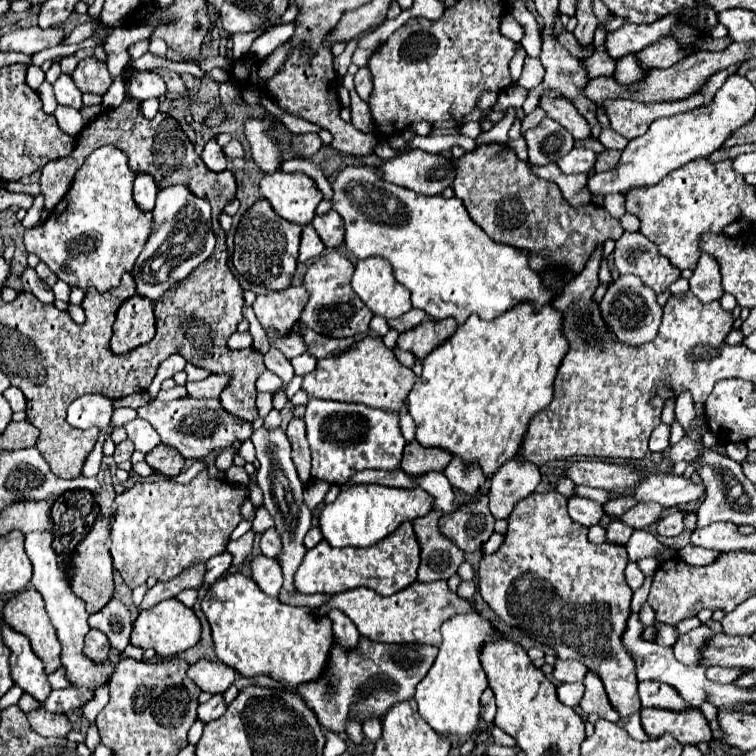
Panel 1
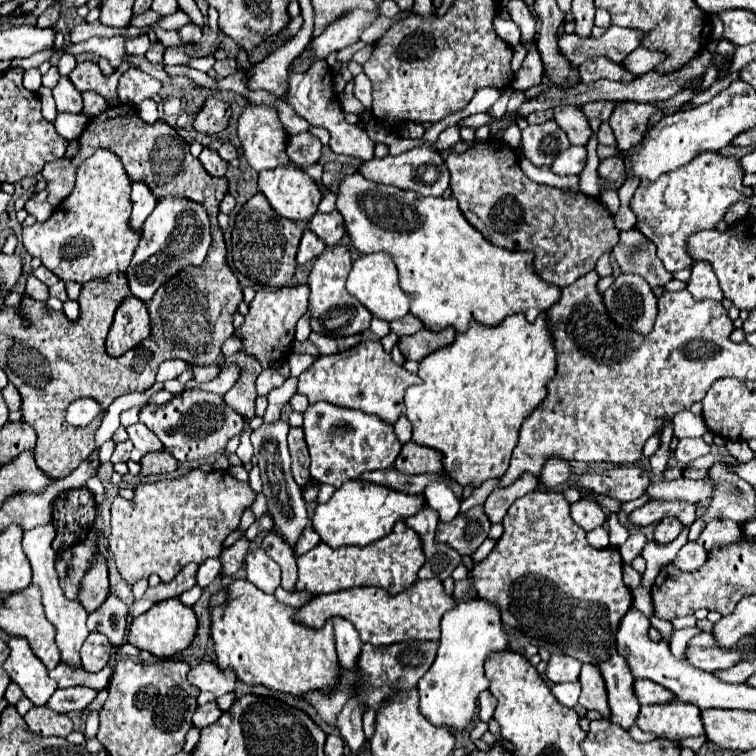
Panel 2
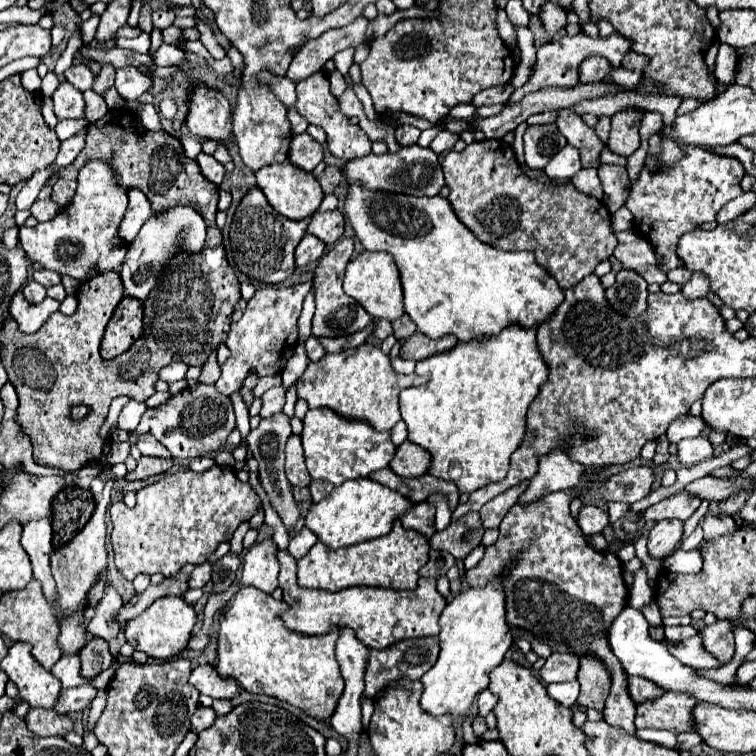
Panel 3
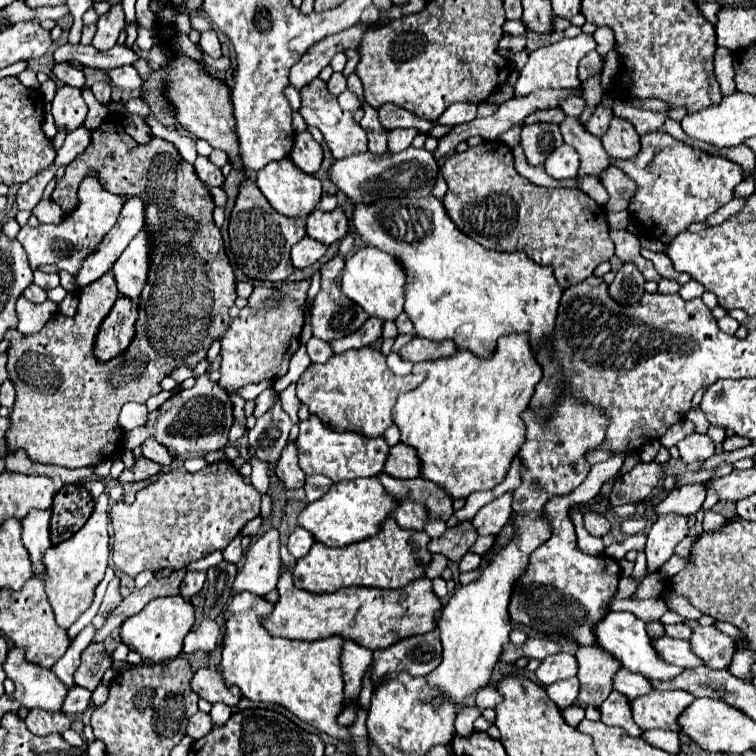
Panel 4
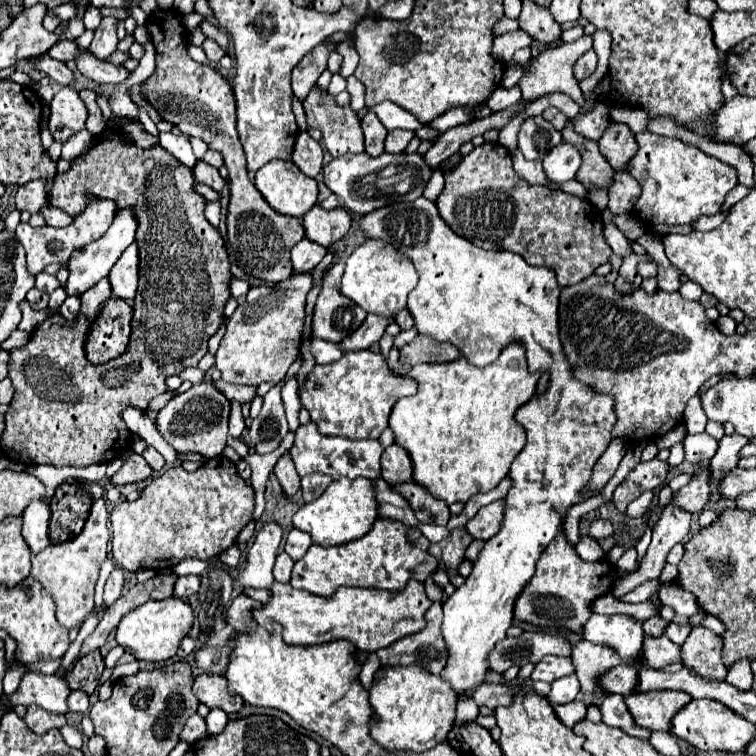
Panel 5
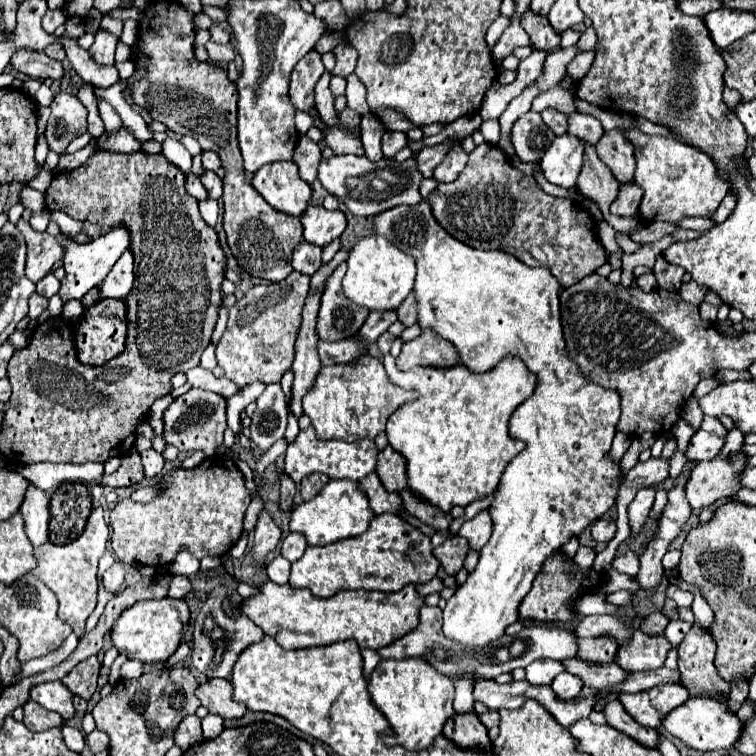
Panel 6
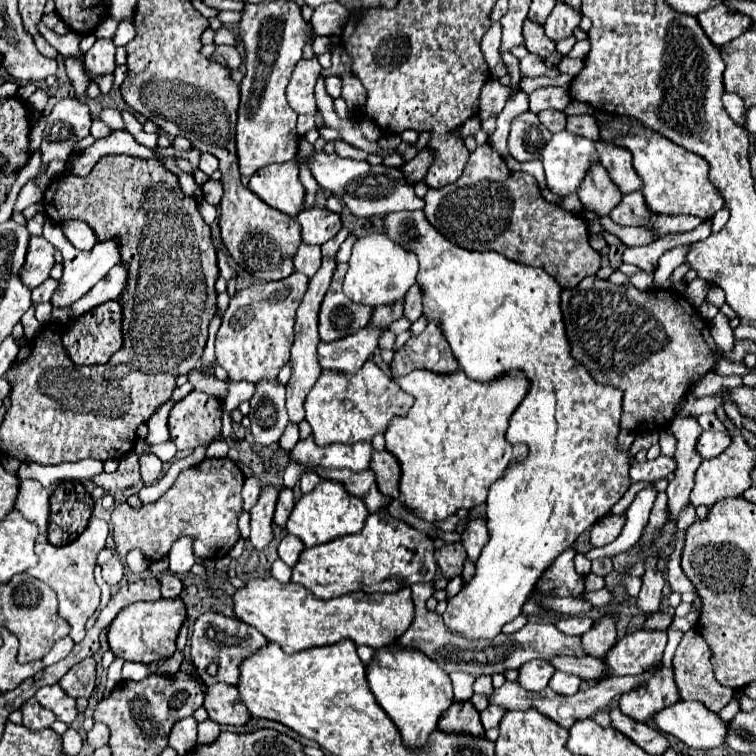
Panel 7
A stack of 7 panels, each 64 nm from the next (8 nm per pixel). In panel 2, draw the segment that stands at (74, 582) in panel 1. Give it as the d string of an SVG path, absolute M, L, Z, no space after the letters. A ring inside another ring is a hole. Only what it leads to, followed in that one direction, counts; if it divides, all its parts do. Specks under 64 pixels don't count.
M96 550L90 568L84 574L84 580L80 582L78 590L78 600L86 608L86 612L94 612L110 594L110 582L108 582L108 564L106 564L106 554Z

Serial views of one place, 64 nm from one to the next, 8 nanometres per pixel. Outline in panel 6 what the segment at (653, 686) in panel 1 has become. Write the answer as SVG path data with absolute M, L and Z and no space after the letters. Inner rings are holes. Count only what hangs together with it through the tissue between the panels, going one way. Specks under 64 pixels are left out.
M564 660L564 666L568 672L580 676L586 686L594 690L608 690L618 684L622 684L628 678L628 672L620 668L618 664L586 664L584 660Z

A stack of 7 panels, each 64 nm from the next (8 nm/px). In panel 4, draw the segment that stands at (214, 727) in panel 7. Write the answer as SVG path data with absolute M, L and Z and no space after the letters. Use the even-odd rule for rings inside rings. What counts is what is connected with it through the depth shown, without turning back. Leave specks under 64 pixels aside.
M216 702L214 706L212 706L212 710L210 710L210 716L212 716L212 720L214 720L214 724L224 724L228 718L230 718L230 712L232 712L232 708L228 706L228 704L224 704L224 702Z

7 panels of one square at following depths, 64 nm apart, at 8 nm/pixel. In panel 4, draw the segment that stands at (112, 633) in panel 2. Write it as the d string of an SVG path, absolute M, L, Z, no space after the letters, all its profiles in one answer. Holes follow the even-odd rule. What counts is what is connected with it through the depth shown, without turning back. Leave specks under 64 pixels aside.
M114 578L110 584L108 584L108 590L104 594L104 600L102 600L102 606L94 618L94 628L100 628L100 624L104 624L104 620L108 618L108 614L116 608L116 604L120 604L122 596L120 596L120 590L118 590L118 578Z

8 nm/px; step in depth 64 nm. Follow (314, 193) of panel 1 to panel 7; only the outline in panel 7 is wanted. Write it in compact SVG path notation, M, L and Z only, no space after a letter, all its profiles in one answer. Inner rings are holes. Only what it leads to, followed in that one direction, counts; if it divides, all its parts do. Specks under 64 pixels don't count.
M296 160L260 168L260 172L250 178L248 188L268 206L288 216L298 216L304 208L304 186L298 180Z

